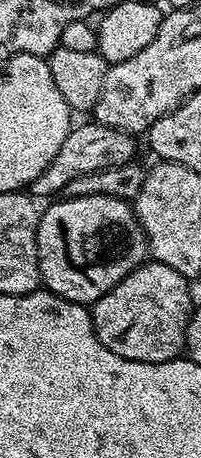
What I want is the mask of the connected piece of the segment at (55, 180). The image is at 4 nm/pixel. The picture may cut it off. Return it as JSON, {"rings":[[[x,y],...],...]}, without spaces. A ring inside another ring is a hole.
{"rings":[[[95,122],[77,123],[69,132],[66,142],[62,142],[58,154],[54,154],[54,162],[50,162],[50,166],[46,166],[46,170],[42,170],[38,178],[34,178],[34,182],[30,185],[31,195],[36,198],[52,195],[55,197],[63,193],[65,186],[71,180],[82,174],[90,174],[94,170],[106,170],[110,166],[122,166],[126,162],[136,160],[138,154],[136,154],[136,144],[132,140],[135,139],[131,132],[114,130]]]}

